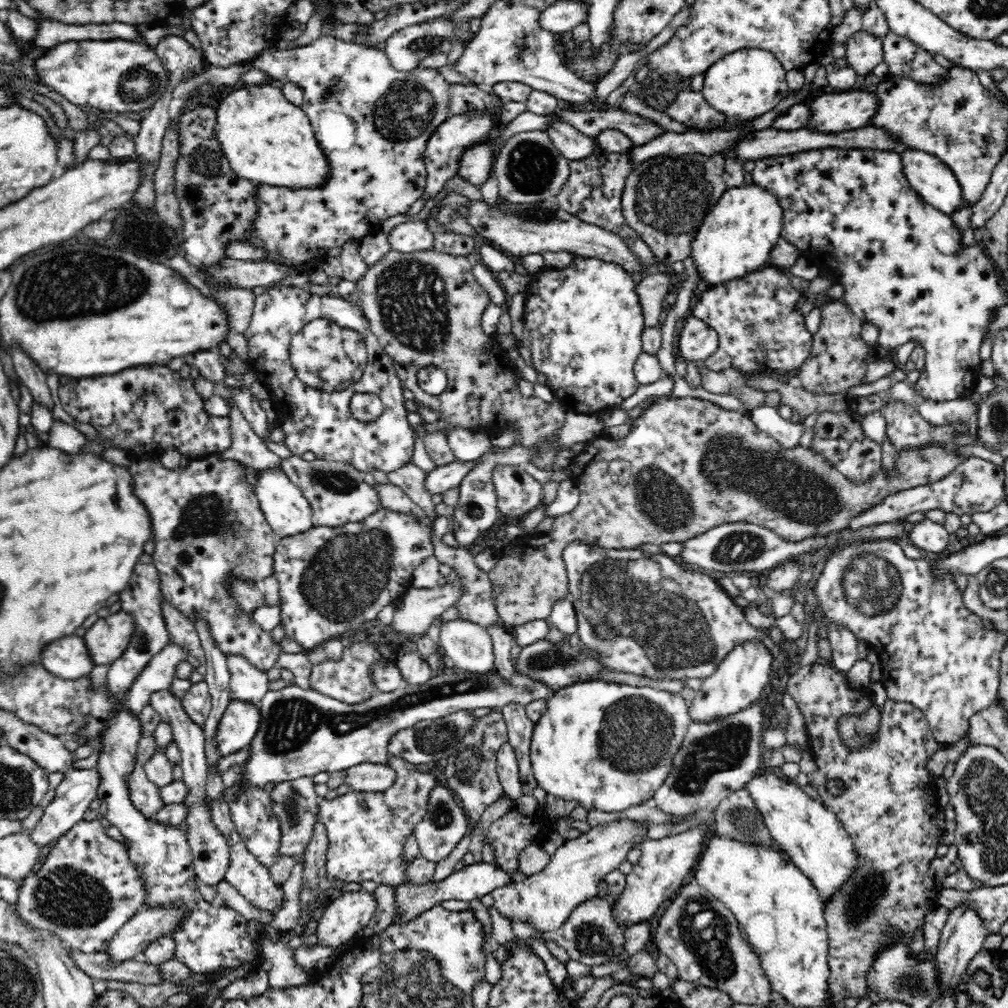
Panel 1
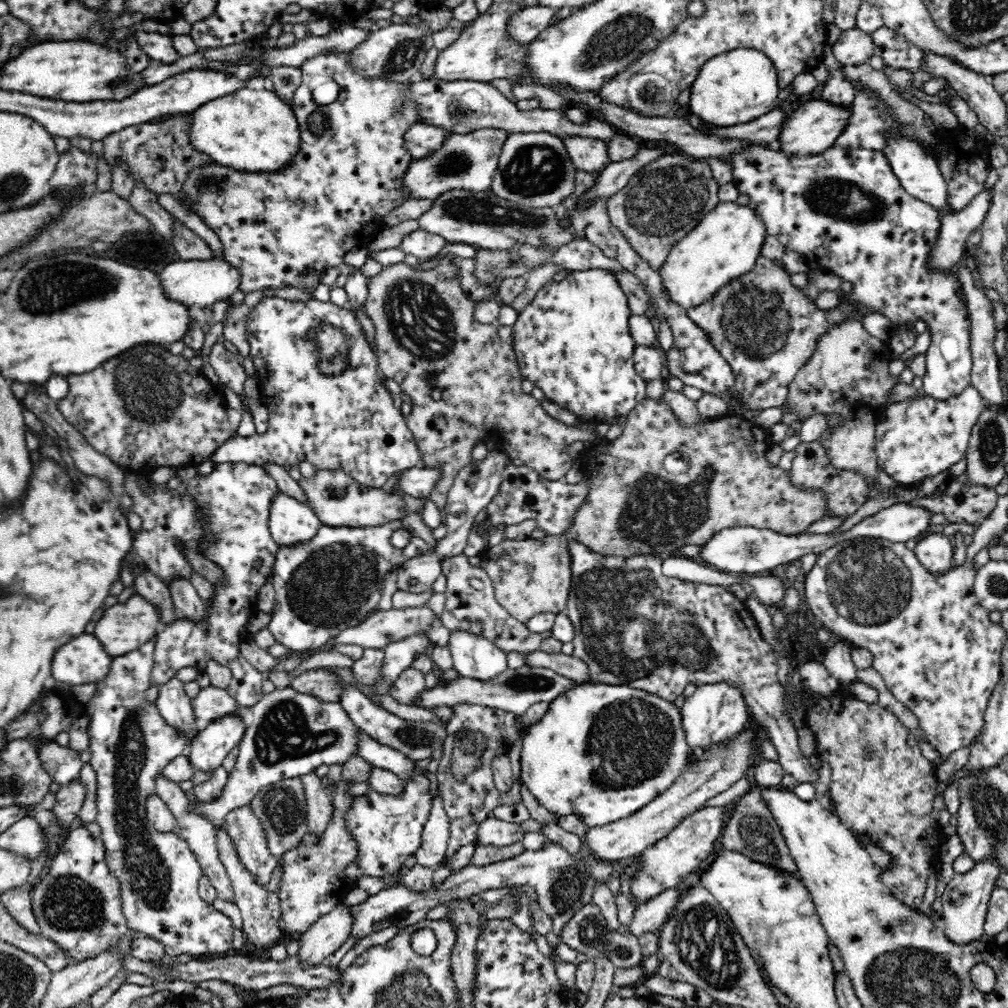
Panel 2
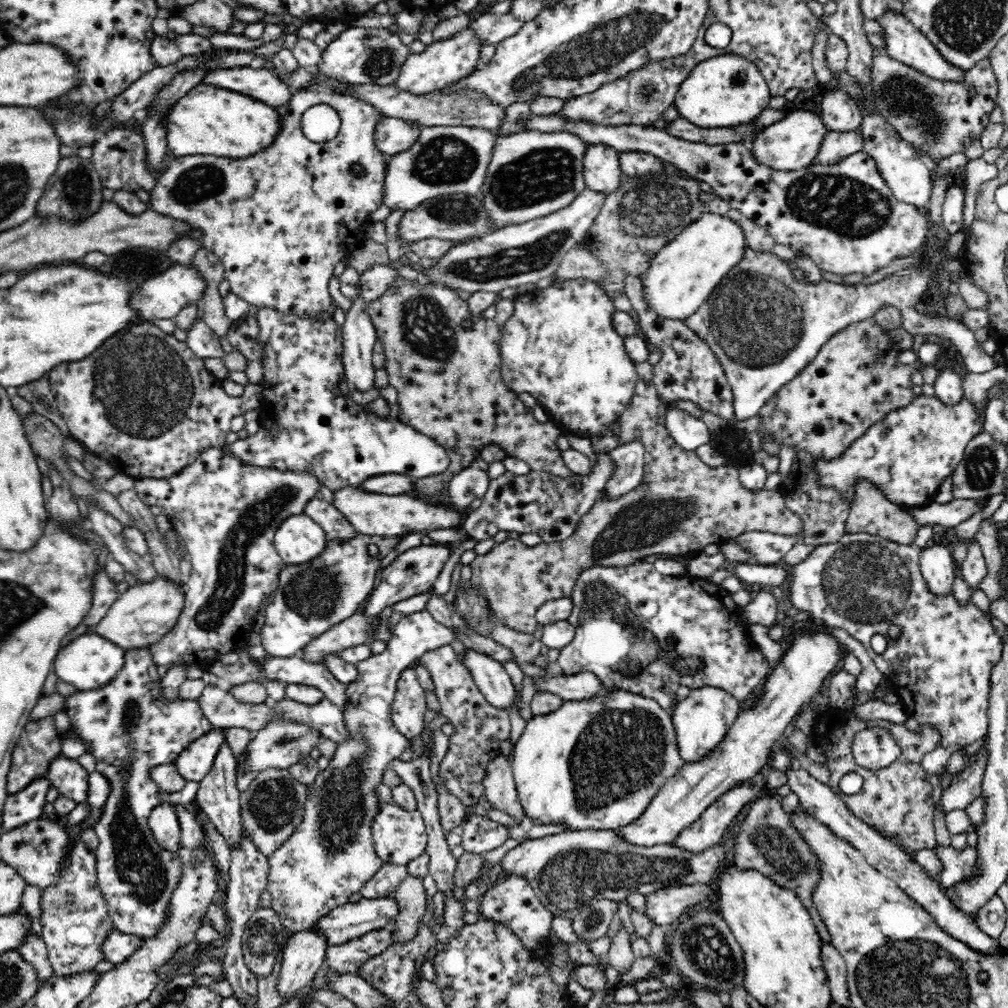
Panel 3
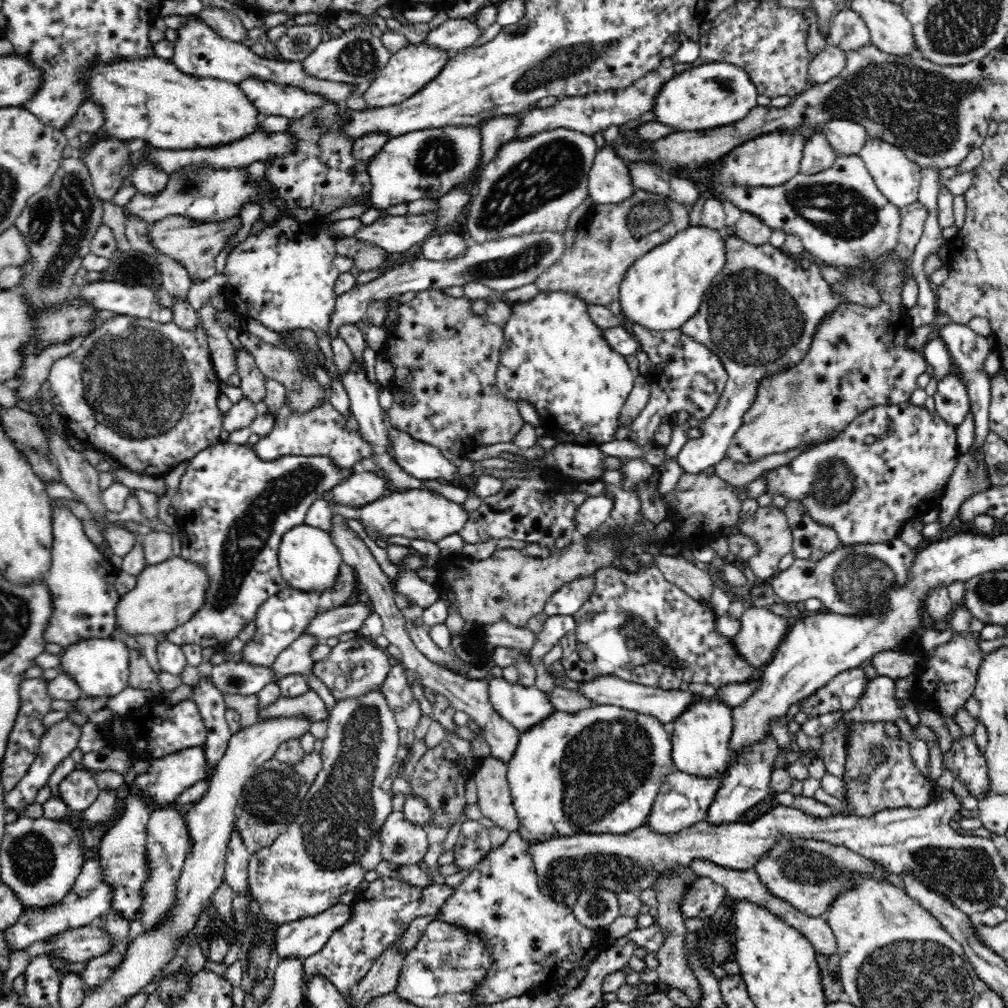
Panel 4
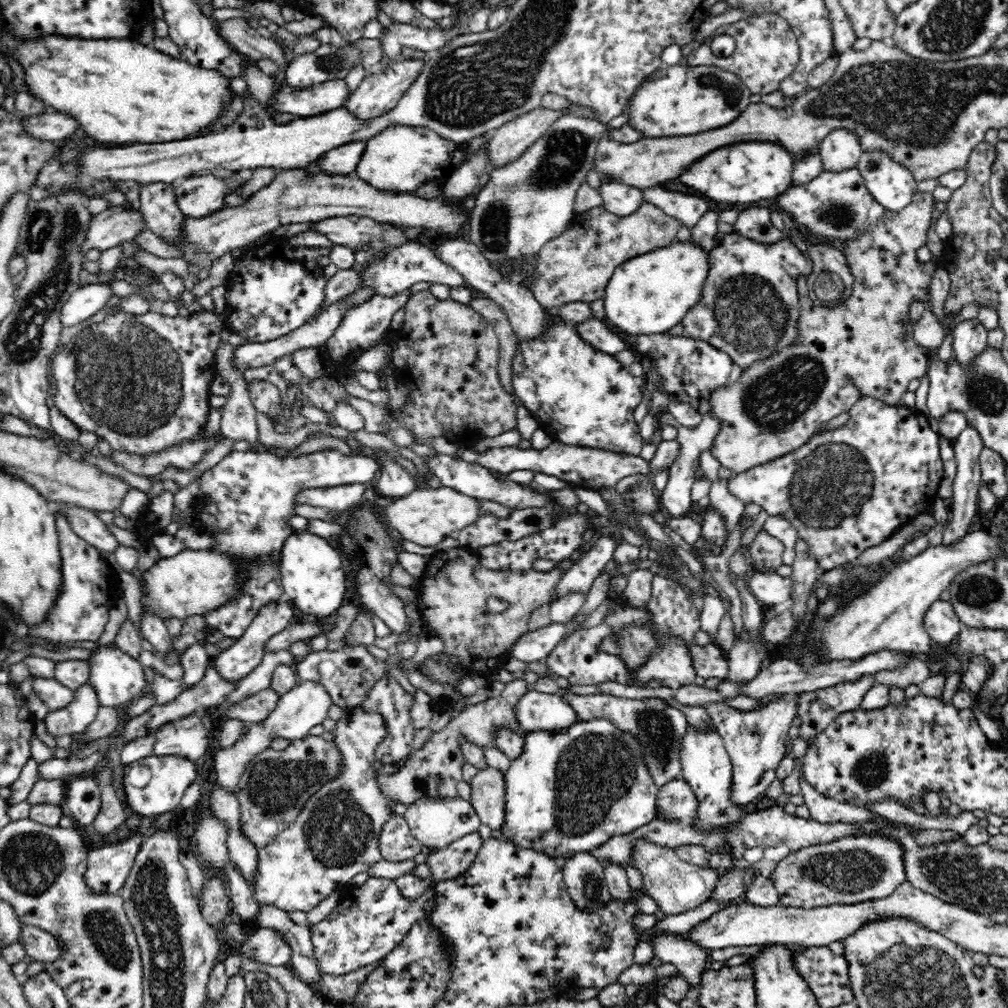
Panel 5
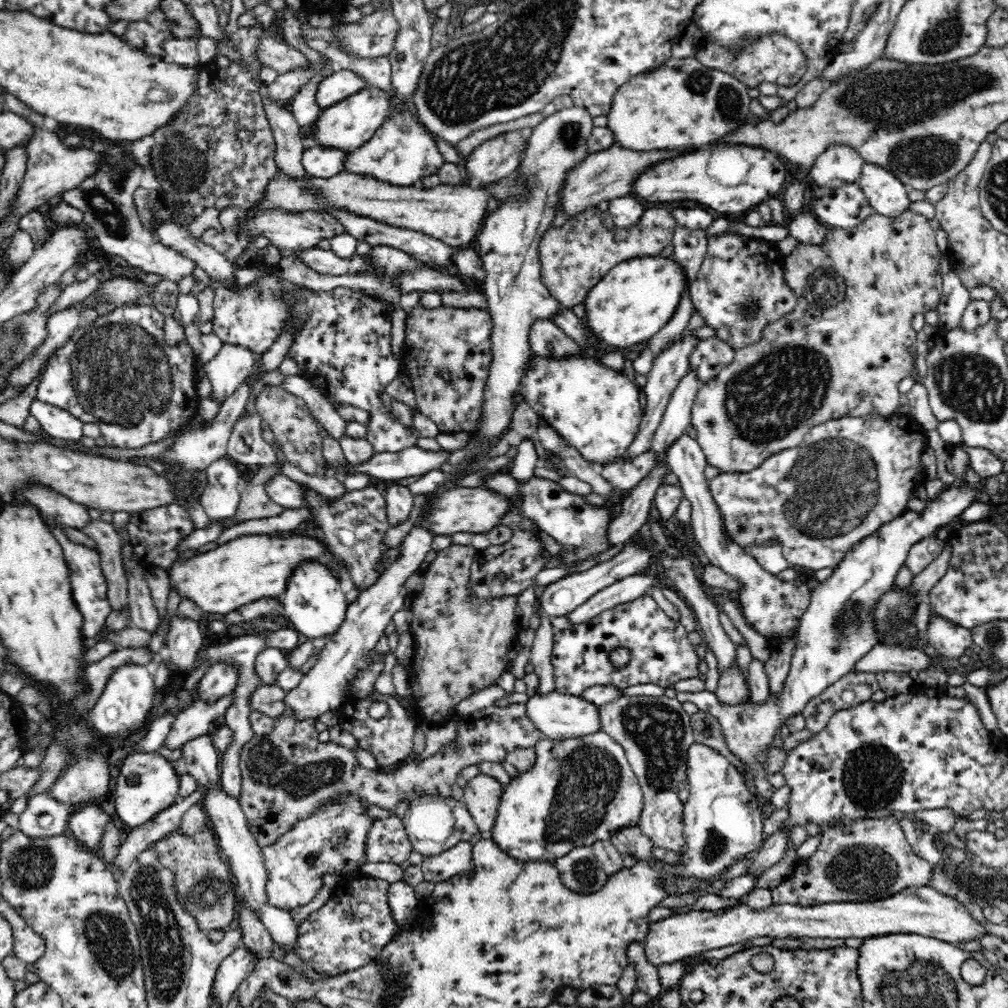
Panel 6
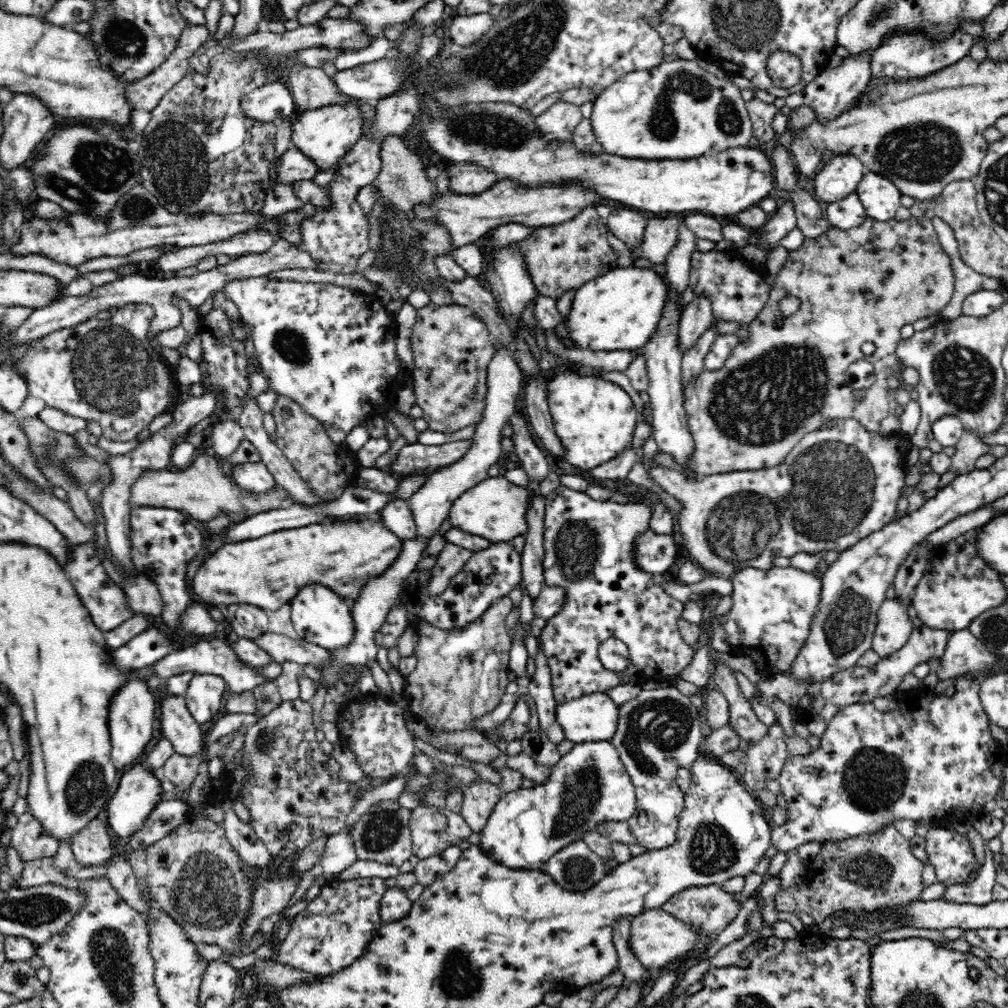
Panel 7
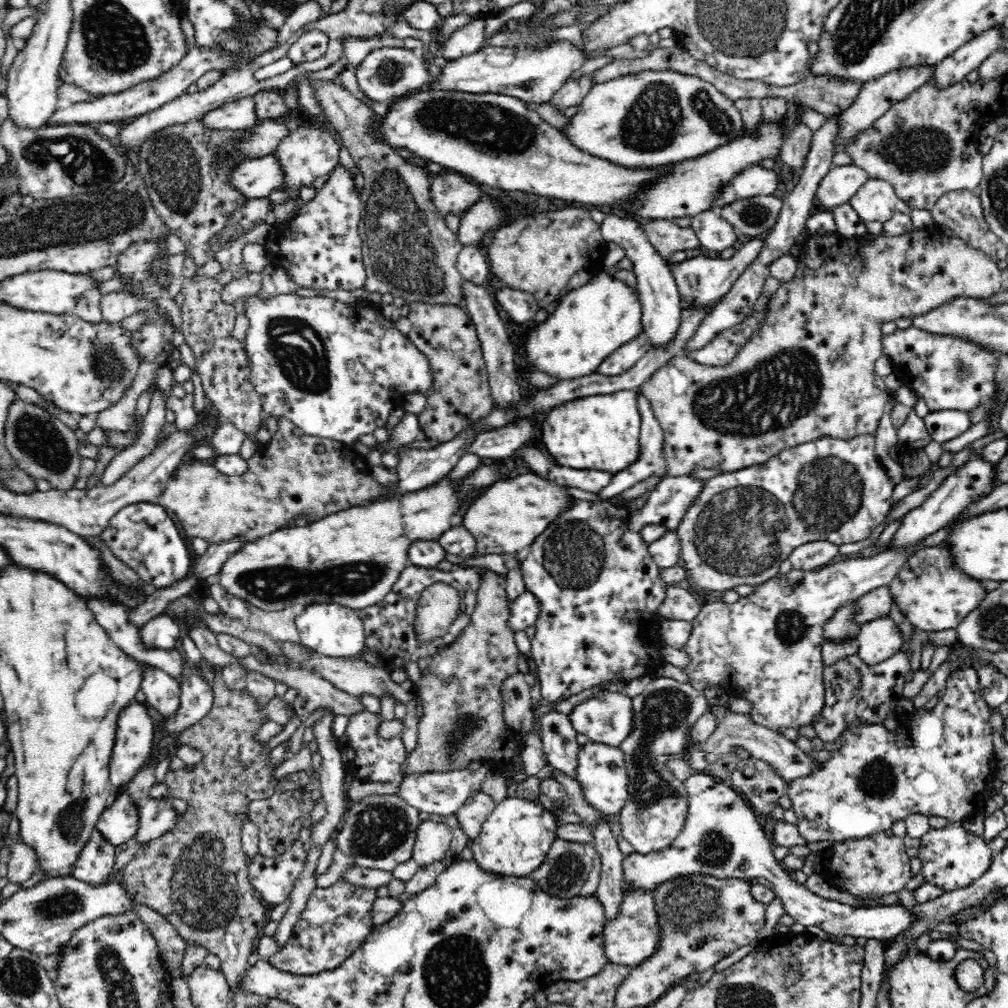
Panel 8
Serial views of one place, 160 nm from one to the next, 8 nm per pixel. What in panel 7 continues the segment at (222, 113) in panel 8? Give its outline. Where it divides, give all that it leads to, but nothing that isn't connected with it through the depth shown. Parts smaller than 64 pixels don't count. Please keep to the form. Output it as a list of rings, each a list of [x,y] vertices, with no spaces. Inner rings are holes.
[[[274,81],[260,88],[255,88],[239,103],[243,116],[257,122],[277,123],[285,116],[297,114],[295,99],[289,87],[284,83]]]

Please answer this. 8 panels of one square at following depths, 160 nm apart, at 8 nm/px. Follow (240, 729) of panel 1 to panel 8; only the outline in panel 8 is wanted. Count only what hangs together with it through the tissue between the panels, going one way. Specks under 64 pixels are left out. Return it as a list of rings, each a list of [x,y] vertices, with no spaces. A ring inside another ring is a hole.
[[[128,793],[115,797],[106,810],[102,812],[95,829],[104,835],[108,843],[118,846],[133,840],[139,830],[139,808],[134,805]]]

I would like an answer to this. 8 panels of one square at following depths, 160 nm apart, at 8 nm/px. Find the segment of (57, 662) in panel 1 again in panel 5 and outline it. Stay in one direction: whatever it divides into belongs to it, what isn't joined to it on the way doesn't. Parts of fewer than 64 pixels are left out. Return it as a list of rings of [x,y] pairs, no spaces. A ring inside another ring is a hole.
[[[99,647],[89,660],[92,663],[89,681],[93,684],[101,706],[117,710],[118,713],[119,710],[125,710],[128,704],[134,704],[144,694],[142,690],[148,682],[144,675],[144,666],[138,659],[120,649]]]

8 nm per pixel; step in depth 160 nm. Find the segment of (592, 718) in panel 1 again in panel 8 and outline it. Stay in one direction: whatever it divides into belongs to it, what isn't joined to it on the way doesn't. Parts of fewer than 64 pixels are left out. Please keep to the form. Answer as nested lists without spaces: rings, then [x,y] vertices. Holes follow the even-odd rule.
[[[588,742],[579,748],[577,781],[585,799],[599,812],[619,814],[629,797],[629,774],[625,756],[620,747]],[[506,797],[484,821],[480,834],[473,839],[471,851],[482,870],[500,876],[524,878],[545,862],[546,852],[556,838],[558,820],[540,802]]]

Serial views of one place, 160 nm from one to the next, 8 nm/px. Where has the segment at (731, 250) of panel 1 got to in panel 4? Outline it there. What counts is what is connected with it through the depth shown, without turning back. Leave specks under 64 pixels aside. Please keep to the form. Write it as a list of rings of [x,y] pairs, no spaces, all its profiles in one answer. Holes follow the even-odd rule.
[[[704,225],[689,226],[684,232],[678,232],[669,242],[650,250],[634,260],[622,276],[618,286],[620,313],[625,320],[639,324],[654,331],[676,330],[690,320],[700,310],[708,286],[722,270],[726,262],[726,233],[705,228]]]

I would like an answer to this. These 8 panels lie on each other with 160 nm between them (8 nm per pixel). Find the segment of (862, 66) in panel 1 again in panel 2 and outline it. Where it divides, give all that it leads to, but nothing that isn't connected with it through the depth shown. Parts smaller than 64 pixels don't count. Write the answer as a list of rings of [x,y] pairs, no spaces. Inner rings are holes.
[[[850,28],[841,31],[838,40],[832,44],[832,53],[843,65],[860,66],[869,62],[868,58],[874,54],[874,45],[867,32]]]

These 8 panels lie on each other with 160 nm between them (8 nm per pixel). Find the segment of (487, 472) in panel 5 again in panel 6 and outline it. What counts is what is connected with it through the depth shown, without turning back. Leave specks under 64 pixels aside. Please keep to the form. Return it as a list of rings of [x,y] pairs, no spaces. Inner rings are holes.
[[[499,472],[487,481],[485,487],[507,496],[512,507],[517,502],[516,494],[521,494],[523,516],[533,521],[541,532],[551,536],[560,546],[560,551],[554,557],[556,563],[552,563],[554,566],[570,570],[576,564],[601,552],[608,552],[614,546],[609,542],[608,531],[617,509],[610,505],[590,504],[585,496],[566,491],[559,483],[542,477],[532,477],[520,485],[514,481],[514,477]]]

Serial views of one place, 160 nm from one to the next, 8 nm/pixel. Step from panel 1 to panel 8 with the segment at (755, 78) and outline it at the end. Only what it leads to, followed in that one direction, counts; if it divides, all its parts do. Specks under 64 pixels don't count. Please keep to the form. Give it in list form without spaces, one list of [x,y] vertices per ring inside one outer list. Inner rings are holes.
[[[645,70],[595,83],[576,107],[576,114],[569,118],[564,127],[558,129],[559,132],[585,153],[627,170],[658,169],[671,163],[702,157],[710,150],[744,137],[747,132],[733,100],[700,77],[672,70]]]

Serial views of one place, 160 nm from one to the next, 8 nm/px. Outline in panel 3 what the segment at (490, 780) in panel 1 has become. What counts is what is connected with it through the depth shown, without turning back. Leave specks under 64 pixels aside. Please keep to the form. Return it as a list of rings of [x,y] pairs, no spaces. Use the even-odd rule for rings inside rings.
[[[445,645],[435,650],[428,650],[422,657],[418,658],[419,665],[424,667],[430,676],[433,678],[435,684],[435,694],[440,701],[442,708],[442,715],[446,716],[452,726],[456,728],[456,734],[449,737],[449,747],[446,755],[440,763],[439,776],[443,779],[443,783],[450,791],[450,794],[457,796],[470,810],[469,806],[474,806],[480,800],[480,796],[484,794],[484,774],[488,762],[496,756],[500,756],[500,742],[510,736],[511,724],[509,712],[506,710],[499,710],[492,706],[486,697],[481,693],[475,680],[472,678],[468,667],[464,665],[459,658],[454,654],[450,645]]]

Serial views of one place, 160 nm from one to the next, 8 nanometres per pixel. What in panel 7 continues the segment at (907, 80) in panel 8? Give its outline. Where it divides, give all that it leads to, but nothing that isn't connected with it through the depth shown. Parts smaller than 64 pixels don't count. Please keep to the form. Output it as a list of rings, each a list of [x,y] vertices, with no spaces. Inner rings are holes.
[[[956,29],[955,33],[945,41],[928,41],[918,33],[892,33],[872,54],[870,60],[870,79],[886,79],[886,81],[903,81],[923,79],[929,74],[938,72],[969,54],[972,48],[972,36]]]

